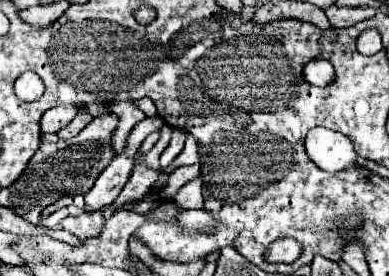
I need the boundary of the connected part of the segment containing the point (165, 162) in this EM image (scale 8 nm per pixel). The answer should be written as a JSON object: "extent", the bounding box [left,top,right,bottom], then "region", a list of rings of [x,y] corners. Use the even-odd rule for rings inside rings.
{"extent":[159,128,186,170],"region":[[[174,128],[171,140],[159,159],[162,170],[164,170],[164,168],[168,168],[168,166],[170,166],[170,162],[180,154],[182,148],[184,148],[186,137],[186,132],[182,131],[182,129]]]}

